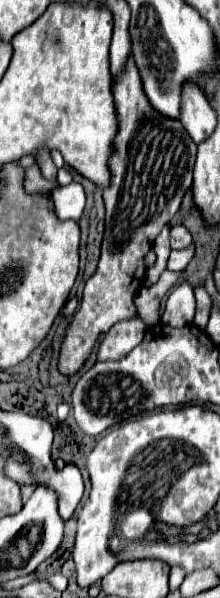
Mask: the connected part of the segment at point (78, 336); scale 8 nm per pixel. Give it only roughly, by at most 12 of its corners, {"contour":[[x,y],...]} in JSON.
{"contour":[[135,62],[117,134],[95,274],[57,368],[135,318],[145,254],[193,182],[197,146],[151,112]]}

